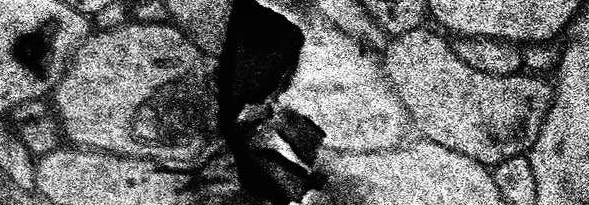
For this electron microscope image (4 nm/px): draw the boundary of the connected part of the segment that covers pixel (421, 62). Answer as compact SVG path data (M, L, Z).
M422 26L410 29L410 33L393 35L382 51L384 78L408 111L411 126L415 130L417 127L419 134L430 142L446 145L446 149L454 149L454 153L462 153L489 169L506 161L506 157L525 154L538 137L540 126L552 105L552 87L549 80L547 83L544 77L536 73L482 73L482 69L466 65L466 61L462 61L462 57L454 53L452 43L439 30L428 30L427 26Z

